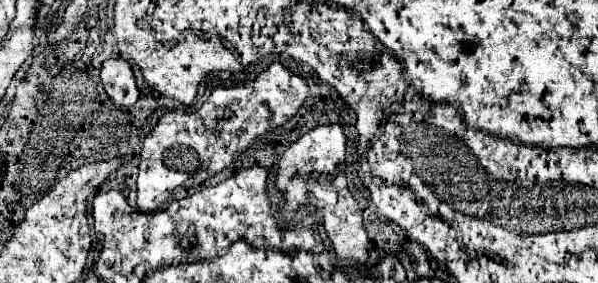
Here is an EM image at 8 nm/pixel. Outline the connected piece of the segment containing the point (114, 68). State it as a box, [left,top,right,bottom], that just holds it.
[100,59,140,107]

